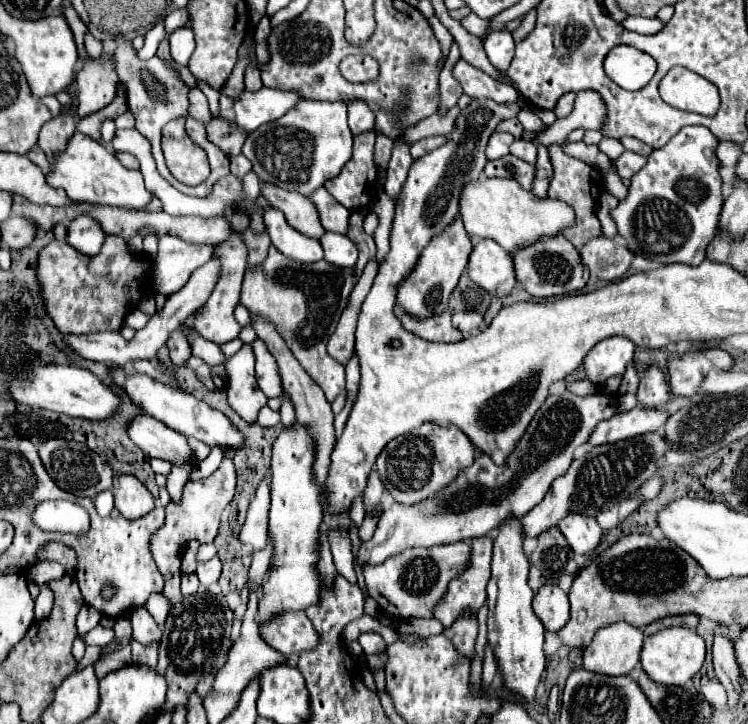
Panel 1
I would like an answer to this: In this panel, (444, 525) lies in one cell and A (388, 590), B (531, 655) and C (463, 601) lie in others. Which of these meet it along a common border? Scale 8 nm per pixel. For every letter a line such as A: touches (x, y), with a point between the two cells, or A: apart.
A: touches (415, 547)
B: touches (504, 521)
C: touches (480, 536)

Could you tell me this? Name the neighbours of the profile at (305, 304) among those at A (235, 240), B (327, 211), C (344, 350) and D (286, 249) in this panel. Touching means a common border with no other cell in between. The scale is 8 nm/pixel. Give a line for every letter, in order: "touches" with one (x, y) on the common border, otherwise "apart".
A: touches (241, 285)
B: touches (349, 223)
C: touches (340, 316)
D: touches (292, 258)

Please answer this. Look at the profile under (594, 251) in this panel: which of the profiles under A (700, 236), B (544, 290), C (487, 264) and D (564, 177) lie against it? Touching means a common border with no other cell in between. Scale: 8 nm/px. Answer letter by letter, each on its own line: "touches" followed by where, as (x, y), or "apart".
A: touches (629, 247)
B: touches (583, 263)
C: apart
D: touches (588, 240)

